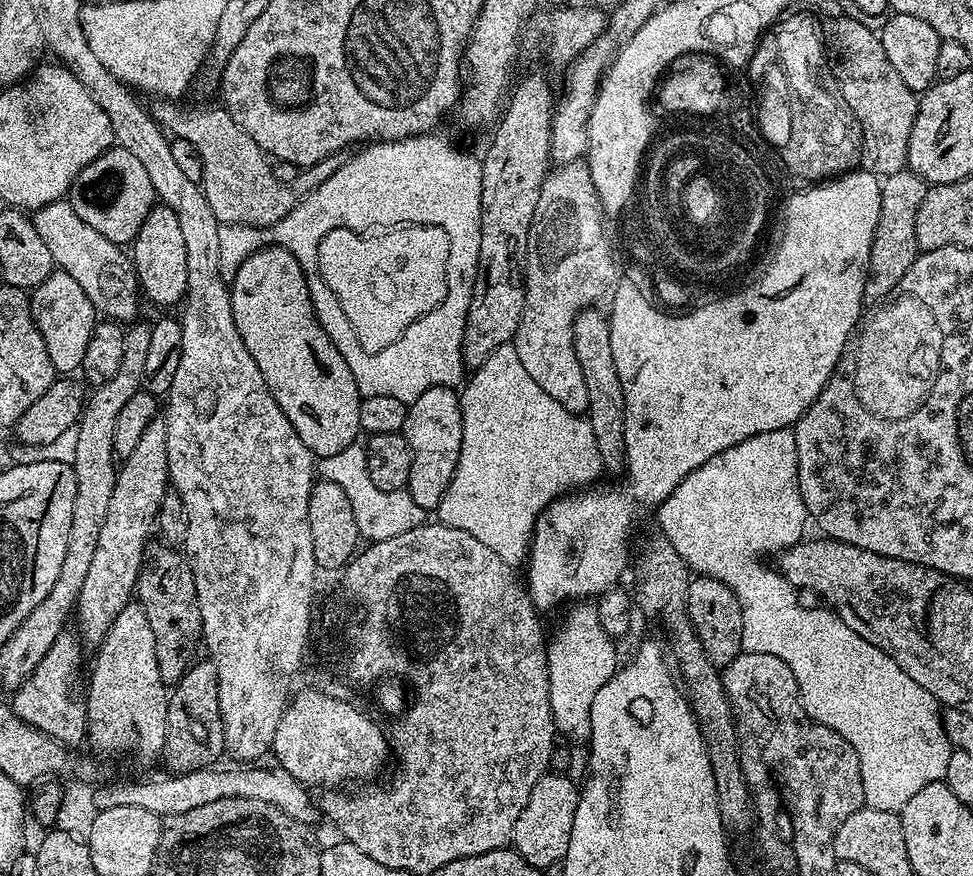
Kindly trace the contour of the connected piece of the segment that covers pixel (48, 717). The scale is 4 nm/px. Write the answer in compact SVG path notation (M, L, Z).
M65 630L46 650L42 662L22 682L22 686L11 693L10 703L14 714L22 722L42 730L47 736L52 736L58 743L65 746L85 743L88 735L88 710L83 699L76 697L76 683L80 680L80 648L82 640L79 635Z

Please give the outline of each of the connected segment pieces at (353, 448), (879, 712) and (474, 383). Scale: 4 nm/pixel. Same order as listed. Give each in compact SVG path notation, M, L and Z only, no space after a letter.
M359 443L346 446L346 450L338 450L338 454L323 457L319 461L318 472L323 479L338 482L338 486L342 486L346 498L350 498L354 522L358 522L358 530L365 541L394 538L394 534L406 534L406 530L414 530L414 526L425 523L425 509L414 502L408 491L387 492L374 486L370 470L366 470L366 454Z
M792 428L766 430L766 434L754 434L754 438L746 438L746 442L738 442L738 446L730 446L730 450L722 450L722 454L714 454L714 458L710 458L708 462L702 462L702 466L698 466L698 470L686 474L686 478L682 478L682 482L678 482L678 486L674 486L670 495L662 501L659 508L655 509L655 516L657 522L660 523L657 524L659 531L664 533L664 537L670 542L670 546L674 546L674 550L678 550L678 554L684 560L684 563L696 576L712 576L718 582L728 586L734 592L734 598L738 598L738 606L742 610L743 651L753 652L754 654L774 654L774 658L782 658L782 662L786 662L786 666L790 666L790 670L794 670L794 678L798 682L798 690L800 691L800 703L803 704L808 719L813 724L819 724L821 728L829 728L838 734L842 734L842 738L846 738L846 742L850 742L854 754L858 754L864 803L867 807L898 814L904 809L906 802L910 802L910 798L914 798L914 794L918 794L918 790L922 790L922 786L930 786L943 781L946 766L950 762L950 754L954 749L944 733L940 701L934 699L930 690L922 690L922 686L918 686L918 682L914 682L914 678L910 678L910 674L906 674L906 670L902 670L902 666L898 666L898 662L894 662L894 658L890 658L882 650L878 650L878 646L866 642L866 638L854 634L854 630L850 630L850 626L846 626L846 622L842 622L842 618L838 618L835 612L831 610L811 612L796 597L799 596L798 590L794 586L790 586L790 582L786 578L782 578L782 574L777 572L775 567L768 565L767 568L760 561L763 556L770 555L769 557L771 557L773 554L779 554L784 548L794 546L799 540L805 539L804 523L807 525L810 520L804 505L804 499L800 493L798 446L796 445L796 433Z
M515 343L498 346L498 350L467 377L463 388L459 393L462 450L454 478L450 486L446 486L446 494L442 494L442 502L434 512L440 515L437 516L439 523L466 530L466 534L478 538L482 546L494 550L502 562L520 566L527 561L540 511L573 490L595 485L596 479L602 476L604 463L598 454L598 445L594 443L594 430L590 430L588 419L566 410L562 402L550 398L550 394L526 374L526 366L518 362Z

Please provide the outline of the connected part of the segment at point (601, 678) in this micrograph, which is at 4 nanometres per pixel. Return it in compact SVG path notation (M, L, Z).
M580 602L567 609L568 617L556 633L547 641L548 677L550 678L550 714L557 733L576 744L587 745L591 741L590 706L598 690L610 682L615 674L616 648L613 637L602 630L595 603Z

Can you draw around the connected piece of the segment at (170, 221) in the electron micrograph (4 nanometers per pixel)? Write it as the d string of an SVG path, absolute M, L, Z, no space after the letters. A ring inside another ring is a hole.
M157 203L150 214L146 214L146 222L142 222L142 230L132 239L130 259L136 270L136 281L140 283L140 291L145 301L153 300L168 310L171 304L179 305L188 295L188 279L186 278L186 242L182 238L182 230L174 210L165 204Z

